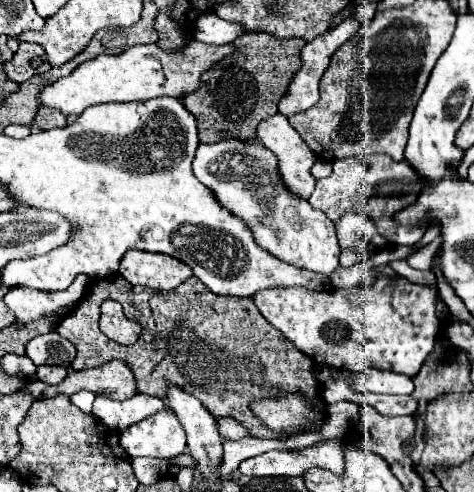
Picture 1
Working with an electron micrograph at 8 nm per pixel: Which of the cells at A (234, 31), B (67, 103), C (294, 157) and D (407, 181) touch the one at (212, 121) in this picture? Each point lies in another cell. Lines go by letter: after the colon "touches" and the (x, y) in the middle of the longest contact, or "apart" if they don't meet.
A: touches (239, 35)
B: touches (209, 70)
C: touches (260, 122)
D: apart

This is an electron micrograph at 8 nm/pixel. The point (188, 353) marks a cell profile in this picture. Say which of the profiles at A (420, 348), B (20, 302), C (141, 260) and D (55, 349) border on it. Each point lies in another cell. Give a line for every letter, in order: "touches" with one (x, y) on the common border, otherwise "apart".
A: touches (282, 332)
B: touches (84, 296)
C: touches (151, 287)
D: touches (71, 342)

